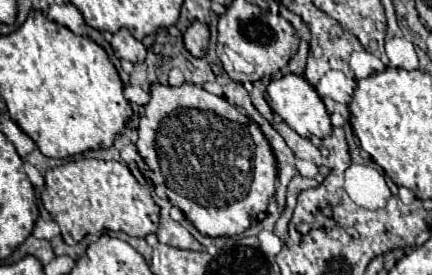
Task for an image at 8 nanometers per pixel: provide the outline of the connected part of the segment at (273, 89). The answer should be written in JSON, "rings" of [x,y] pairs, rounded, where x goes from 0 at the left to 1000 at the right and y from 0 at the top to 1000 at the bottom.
{"rings":[[[655,273],[641,295],[627,295],[618,309],[618,345],[623,345],[623,382],[627,396],[678,469],[688,476],[697,498],[715,505],[715,498],[738,498],[752,505],[766,491],[766,440],[762,440],[762,411],[738,353],[738,338],[692,273]]]}

